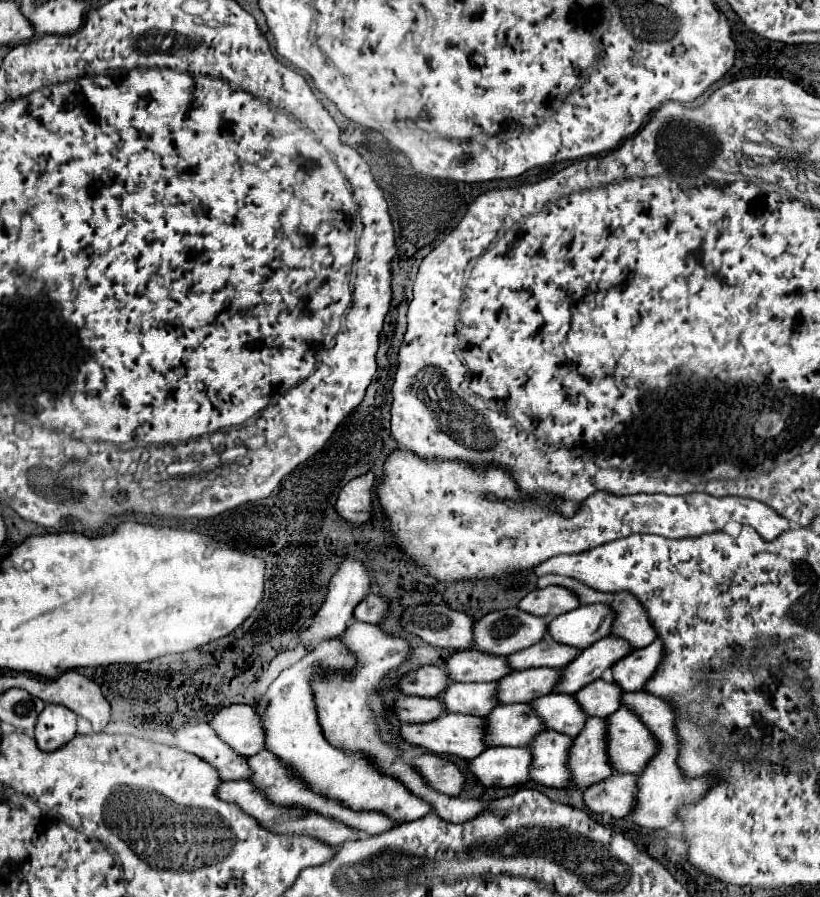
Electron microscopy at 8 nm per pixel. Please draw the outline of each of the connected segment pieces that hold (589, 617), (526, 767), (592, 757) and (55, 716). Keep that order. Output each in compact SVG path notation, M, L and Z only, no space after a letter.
M603 603L581 605L571 613L563 613L549 623L549 635L577 649L585 649L595 641L607 637L611 633L611 607L603 607Z
M489 747L471 759L471 773L487 787L513 787L531 781L531 749L529 747Z
M587 719L585 729L573 741L569 767L577 787L591 787L617 773L607 755L607 719Z
M47 705L35 725L35 741L41 751L55 751L67 745L75 735L77 715L63 705Z

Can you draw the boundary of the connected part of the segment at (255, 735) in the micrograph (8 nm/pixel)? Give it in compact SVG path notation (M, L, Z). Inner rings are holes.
M231 705L221 709L211 721L219 737L239 755L251 757L263 751L263 725L253 705Z

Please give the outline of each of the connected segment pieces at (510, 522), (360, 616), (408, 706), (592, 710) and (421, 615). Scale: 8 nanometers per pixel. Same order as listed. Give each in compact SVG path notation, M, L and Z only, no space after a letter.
M395 449L385 465L383 483L377 487L379 503L383 513L387 515L389 529L393 531L393 541L419 565L423 565L429 575L439 581L465 581L465 579L497 579L517 569L529 569L553 555L561 553L581 553L603 543L611 543L631 533L655 533L669 539L681 537L699 537L703 533L721 531L725 523L737 521L741 525L751 525L765 541L777 539L783 531L791 529L791 523L775 513L771 507L761 501L753 501L747 497L711 497L707 493L689 493L689 495L665 495L665 493L637 493L637 495L609 495L605 491L597 491L591 495L571 519L561 517L551 507L537 507L523 503L521 507L507 507L499 501L489 501L485 495L497 495L499 499L517 499L519 491L515 481L503 473L499 467L487 469L485 475L471 469L459 461L443 461L443 463L427 463L413 455L407 449Z
M369 593L357 607L353 617L363 623L381 623L389 613L389 603L383 601L379 595Z
M403 695L395 703L395 713L403 723L425 723L441 717L445 711L441 707L441 699Z
M597 679L595 683L589 683L581 691L575 693L575 699L579 701L581 709L587 715L599 715L609 717L621 707L623 689L615 681Z
M419 605L403 613L403 625L409 633L429 645L463 651L473 647L473 617L453 611L445 605Z

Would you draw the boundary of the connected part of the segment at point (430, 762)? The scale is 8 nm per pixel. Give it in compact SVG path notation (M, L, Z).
M425 753L413 761L413 767L429 781L431 787L445 795L459 795L465 787L465 773L463 769L439 755Z

